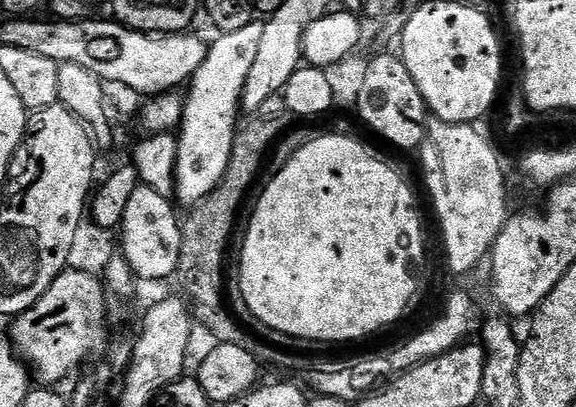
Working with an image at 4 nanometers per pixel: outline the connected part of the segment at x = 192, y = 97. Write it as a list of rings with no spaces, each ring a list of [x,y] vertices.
[[[253,23],[239,31],[219,34],[215,38],[217,41],[213,40],[208,46],[206,63],[198,67],[187,86],[184,117],[180,121],[176,137],[178,201],[188,205],[187,207],[195,207],[204,201],[206,195],[210,195],[210,191],[218,187],[222,175],[226,175],[238,126],[241,124],[246,79],[250,76],[250,67],[254,67],[263,30],[263,24]]]

